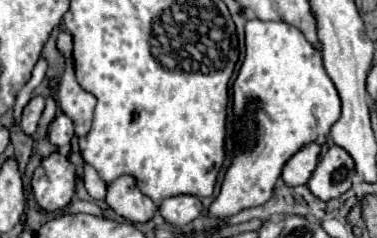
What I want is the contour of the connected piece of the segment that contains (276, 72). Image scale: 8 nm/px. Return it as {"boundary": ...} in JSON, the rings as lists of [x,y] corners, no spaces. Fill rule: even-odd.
{"boundary":[[[249,20],[245,24],[245,60],[239,68],[239,74],[233,82],[233,154],[231,164],[225,172],[221,192],[209,206],[207,216],[227,218],[245,208],[265,204],[271,194],[277,178],[281,176],[283,164],[299,152],[303,146],[315,142],[319,146],[327,144],[327,134],[331,126],[339,120],[341,100],[339,94],[323,68],[321,52],[307,42],[303,32],[287,22],[263,22]]]}

